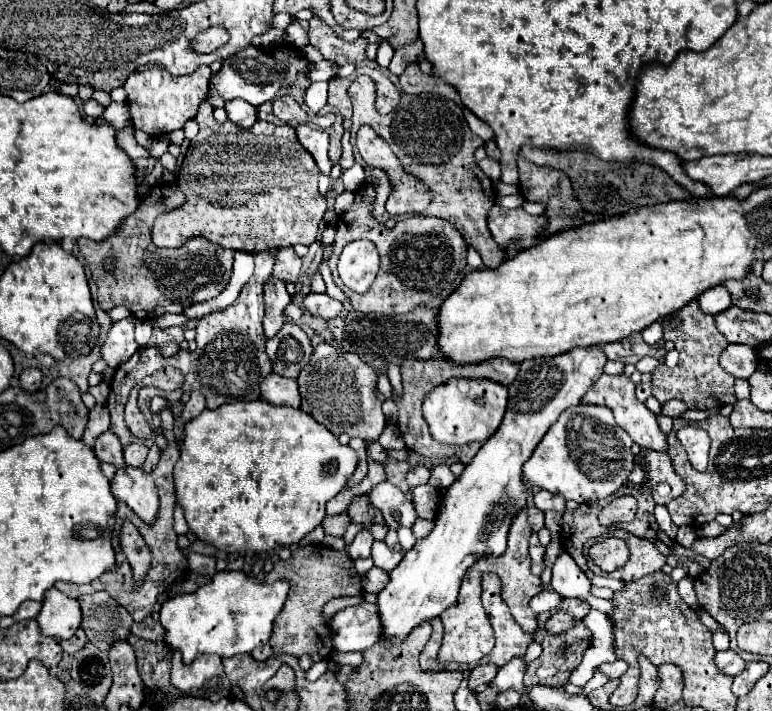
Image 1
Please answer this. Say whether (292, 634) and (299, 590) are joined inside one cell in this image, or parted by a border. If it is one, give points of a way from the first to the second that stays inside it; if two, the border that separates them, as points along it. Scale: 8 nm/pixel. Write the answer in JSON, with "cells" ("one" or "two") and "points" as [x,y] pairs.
{"cells":"one","points":[[295,612]]}

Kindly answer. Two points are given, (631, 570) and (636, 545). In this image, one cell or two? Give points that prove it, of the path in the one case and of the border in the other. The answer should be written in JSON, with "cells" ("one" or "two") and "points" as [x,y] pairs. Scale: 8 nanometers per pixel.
{"cells":"one","points":[[636,558]]}

